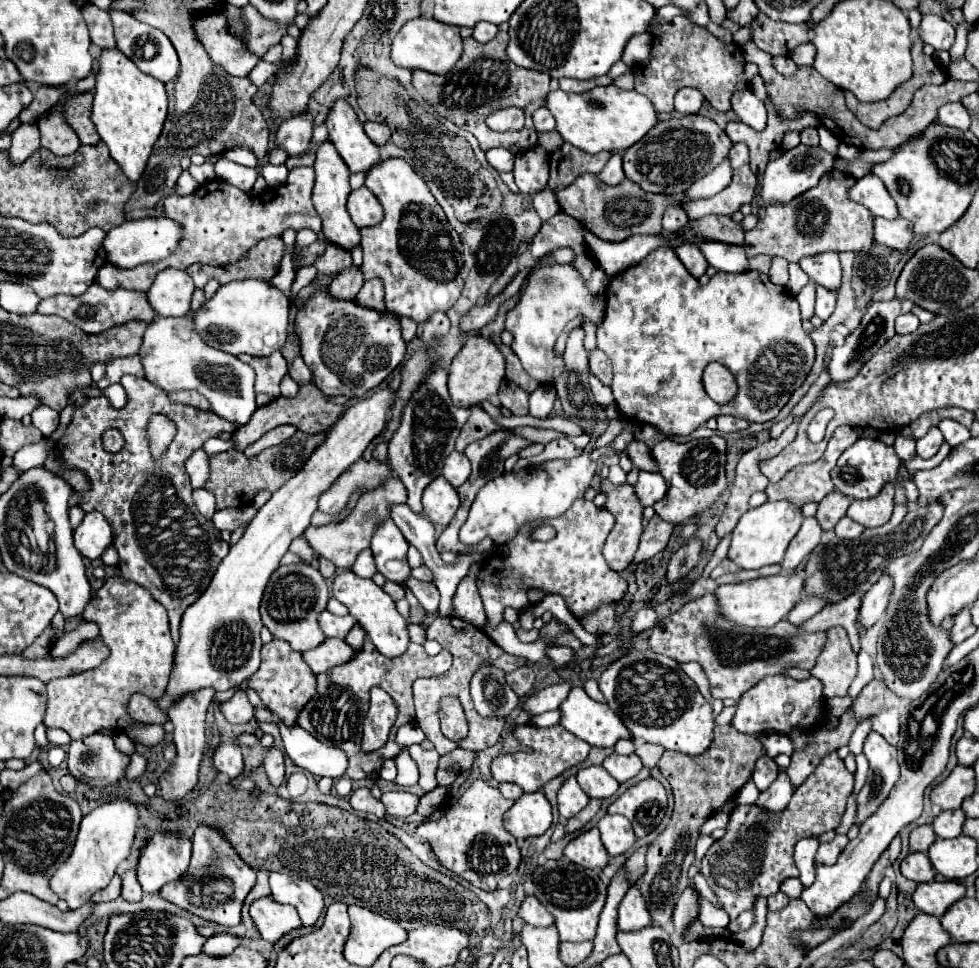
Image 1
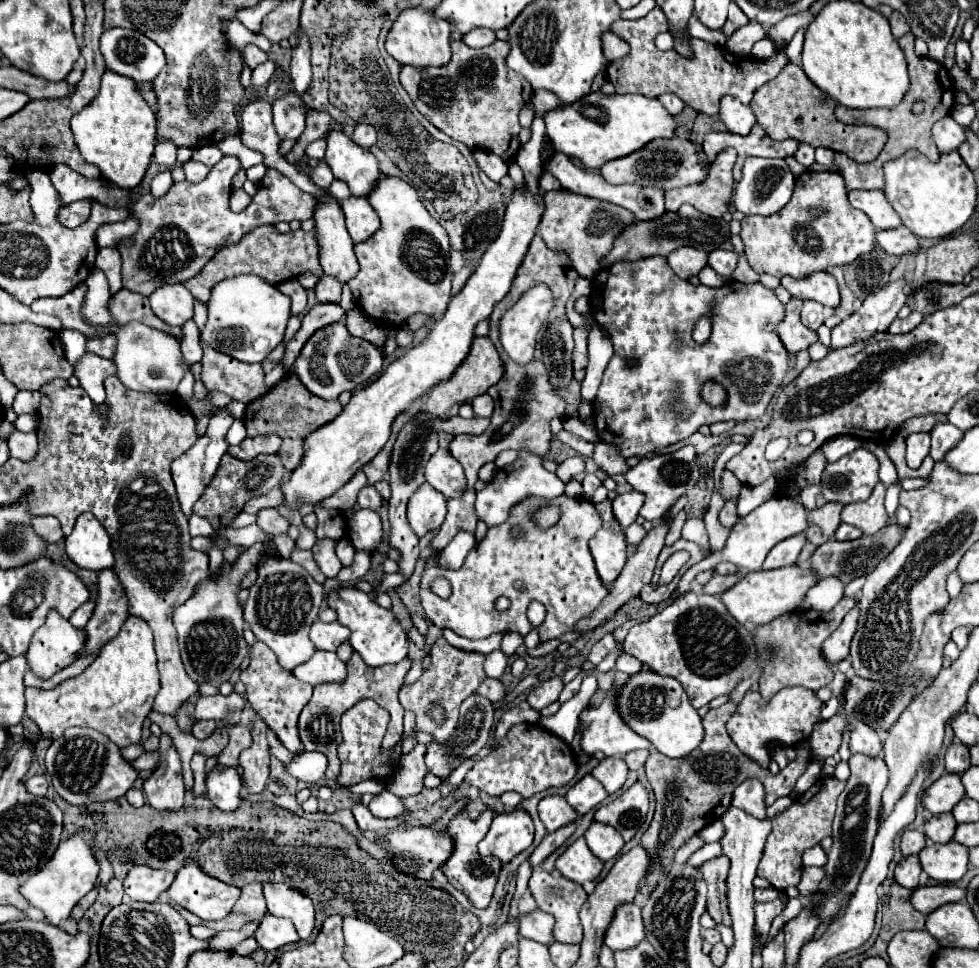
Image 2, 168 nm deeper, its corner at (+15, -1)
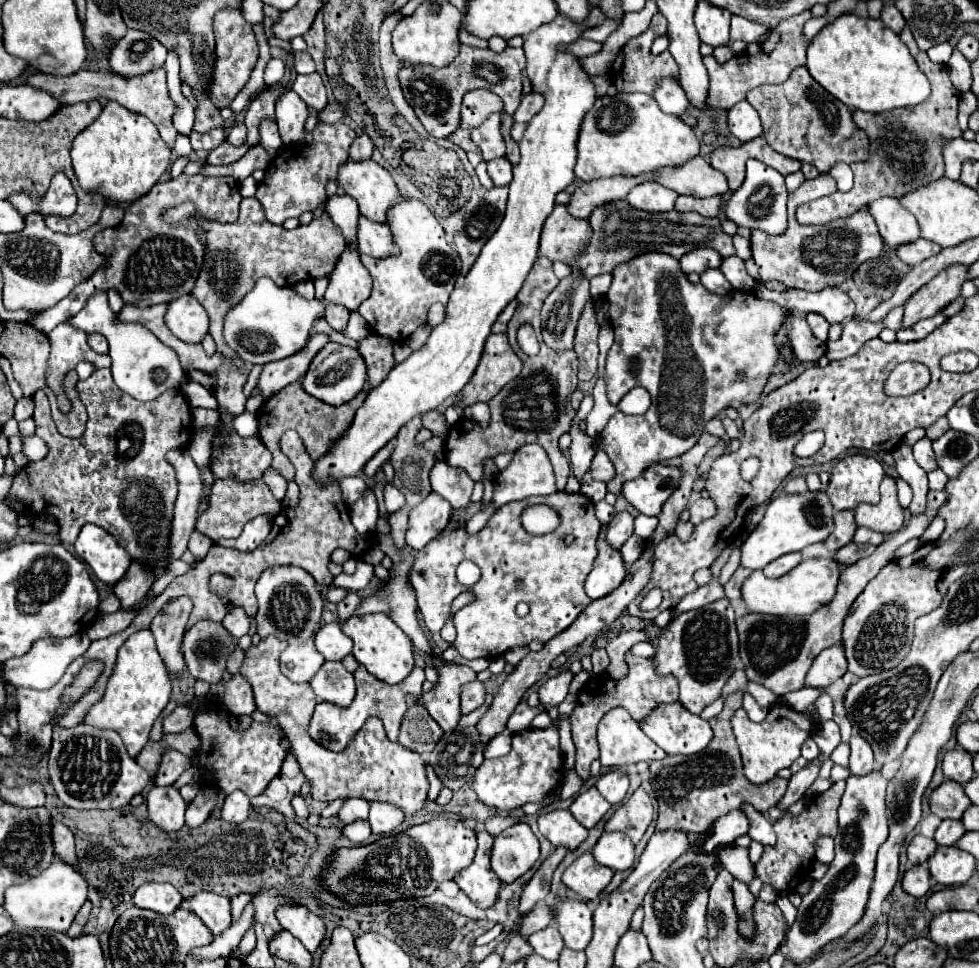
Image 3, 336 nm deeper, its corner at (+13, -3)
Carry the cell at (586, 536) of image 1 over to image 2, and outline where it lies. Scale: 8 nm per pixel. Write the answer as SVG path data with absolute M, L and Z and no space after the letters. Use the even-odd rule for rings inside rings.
M560 495L556 497L556 501L546 503L538 497L530 497L528 501L516 505L516 509L512 509L510 517L502 525L488 529L486 539L482 543L476 543L458 571L438 569L436 555L428 561L420 589L426 617L440 629L448 627L468 639L486 639L498 631L518 631L526 635L532 629L532 623L526 615L528 605L530 601L540 601L546 607L546 619L536 627L542 641L558 639L564 633L574 631L574 625L580 619L590 617L608 595L608 587L596 573L596 565L588 549L588 541L600 527L600 515L594 503L586 499L570 499L566 495ZM548 505L556 505L560 509L560 519L554 527L542 529L536 525L532 515L534 511ZM514 525L520 525L524 529L524 535L518 539L510 535L510 529ZM436 577L442 577L450 583L452 595L448 599L442 599L432 591L430 585ZM516 581L524 583L522 591L516 589ZM498 597L508 597L512 603L510 609L496 611L494 601Z

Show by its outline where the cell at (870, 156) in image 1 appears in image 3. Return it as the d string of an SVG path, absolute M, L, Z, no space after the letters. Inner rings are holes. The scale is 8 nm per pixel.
M908 25L902 29L900 39L906 43L906 47L910 49L918 67L924 71L924 75L932 83L930 97L920 105L892 109L886 113L854 111L854 117L852 117L854 123L870 139L870 157L866 161L850 165L854 171L854 187L848 193L836 191L830 197L822 197L818 201L810 201L810 203L798 207L800 223L828 223L830 219L838 219L842 215L852 215L854 211L862 209L864 205L870 205L872 201L876 201L880 197L900 199L902 195L916 191L944 175L942 147L946 141L962 135L962 131L958 127L958 119L956 119L960 93L952 85L946 65L932 63L928 59L926 51L916 47Z

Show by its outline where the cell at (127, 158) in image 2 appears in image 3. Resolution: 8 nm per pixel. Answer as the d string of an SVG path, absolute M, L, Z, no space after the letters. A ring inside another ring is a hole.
M106 103L102 115L74 139L72 163L78 185L86 193L98 193L116 203L132 203L144 197L170 169L170 147L144 115L134 115L118 103Z

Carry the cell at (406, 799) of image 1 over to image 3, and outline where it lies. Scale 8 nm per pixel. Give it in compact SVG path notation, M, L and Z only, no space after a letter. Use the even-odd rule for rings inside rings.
M370 803L368 823L372 827L372 833L376 833L376 835L388 835L402 821L404 821L404 815L402 815L402 811L398 811L398 807L390 807L386 803Z

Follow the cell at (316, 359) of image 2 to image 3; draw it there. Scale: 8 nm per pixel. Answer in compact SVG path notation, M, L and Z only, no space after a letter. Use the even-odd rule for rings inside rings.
M328 343L310 363L308 373L302 379L302 389L328 405L344 405L362 391L364 383L366 383L366 363L362 355L352 347Z

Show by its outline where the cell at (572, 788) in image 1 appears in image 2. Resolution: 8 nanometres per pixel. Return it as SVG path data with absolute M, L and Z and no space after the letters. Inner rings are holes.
M548 795L538 803L538 815L548 831L556 831L562 825L576 821L578 813L568 805L566 797L562 795Z

